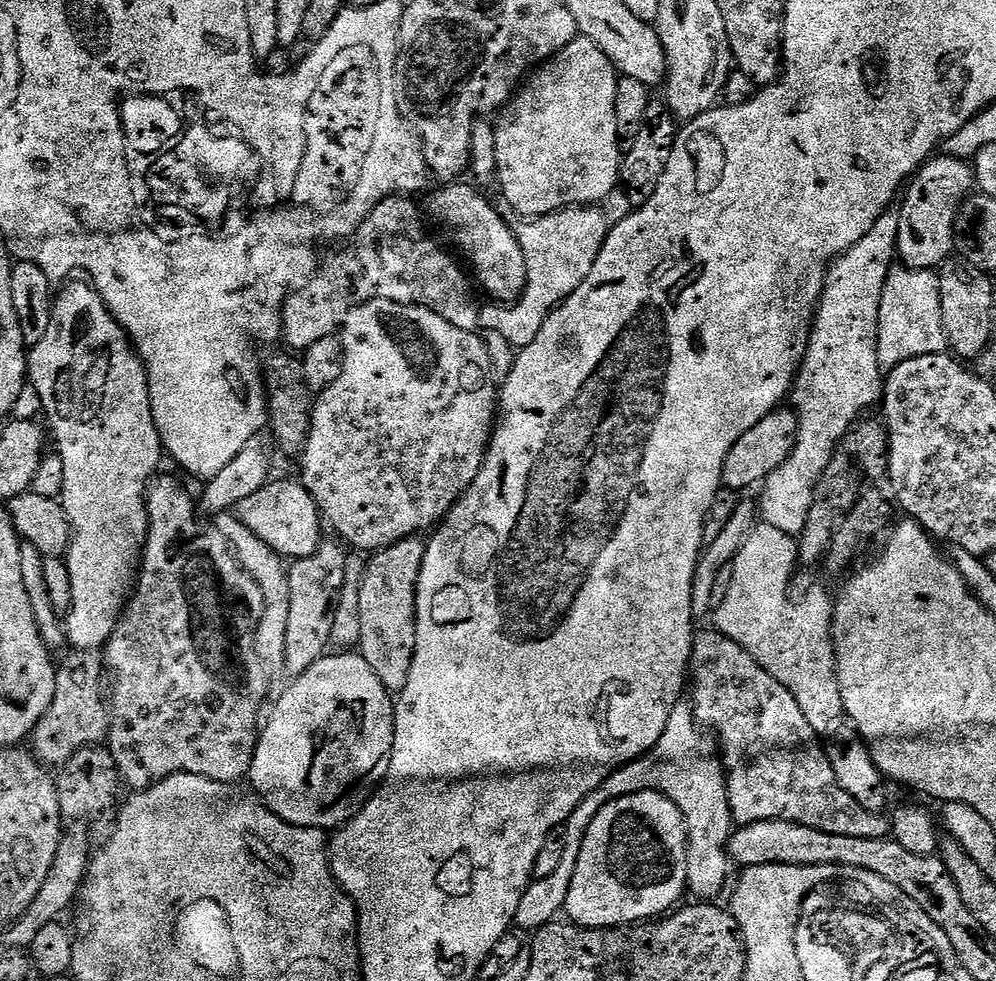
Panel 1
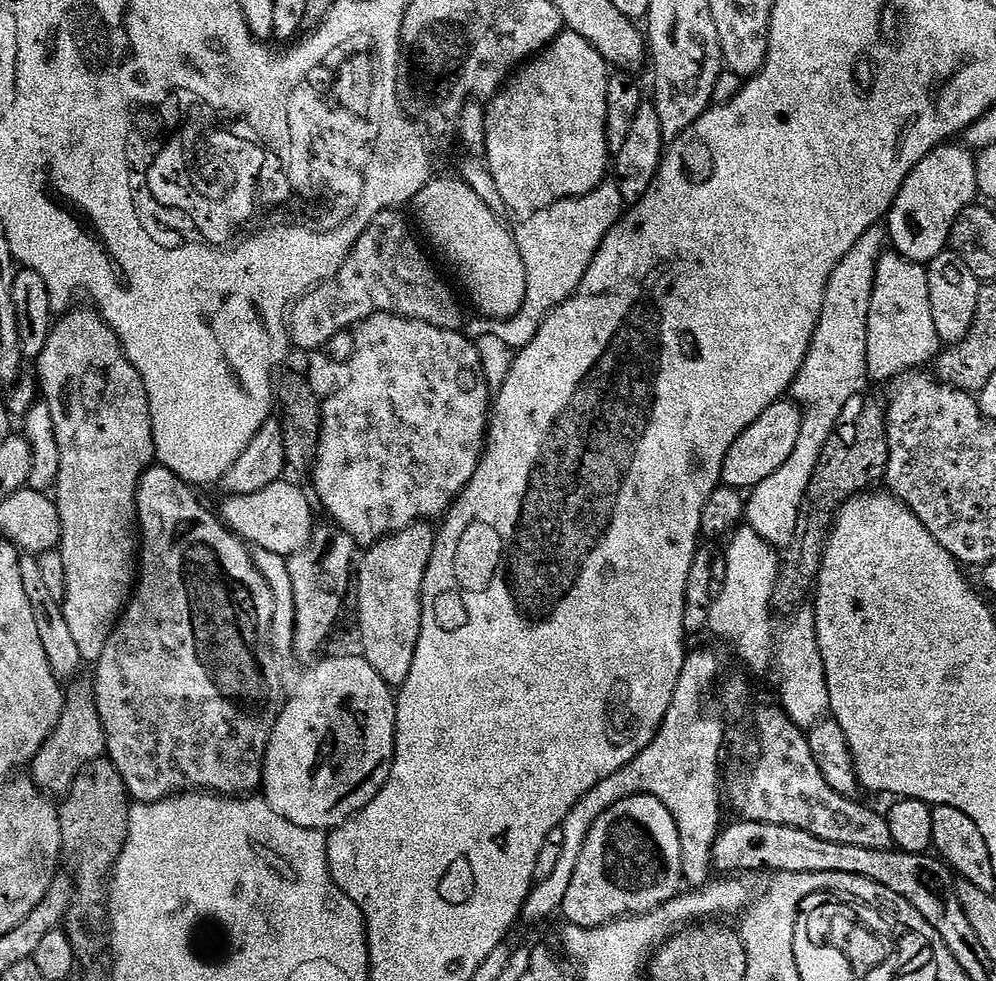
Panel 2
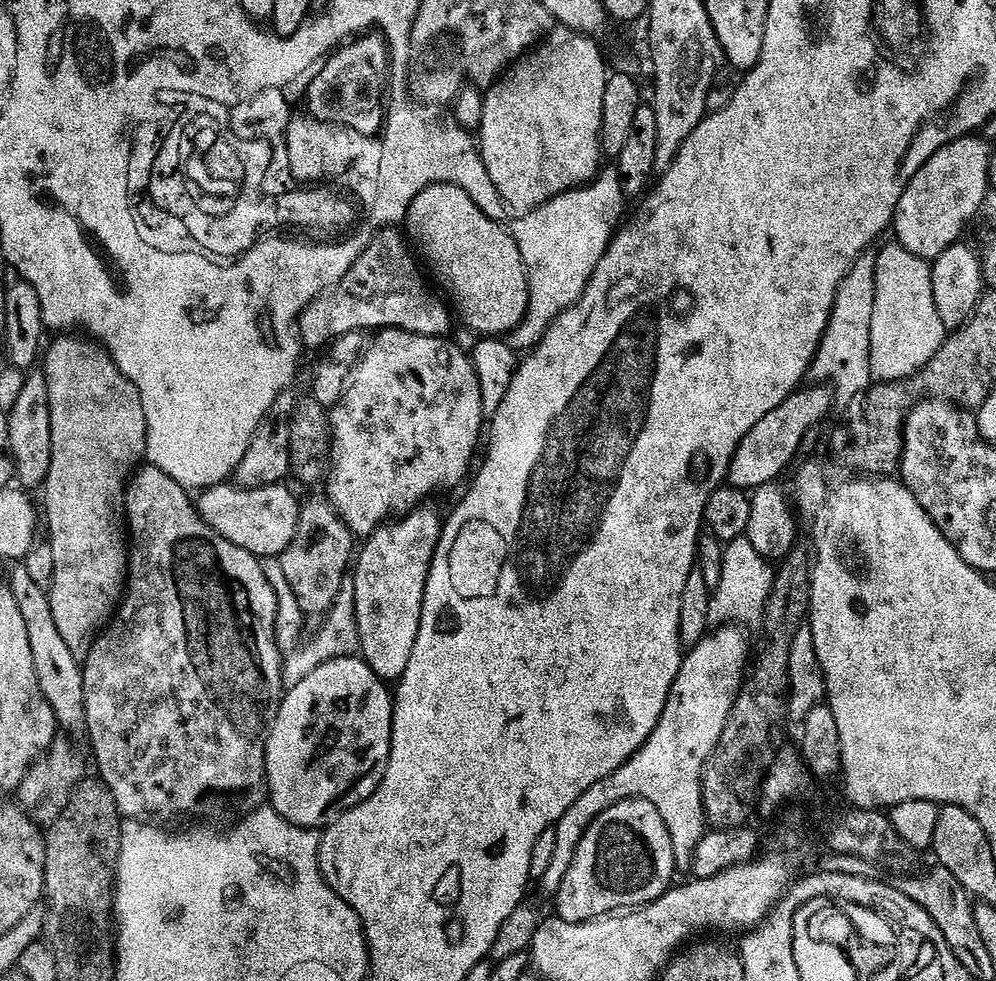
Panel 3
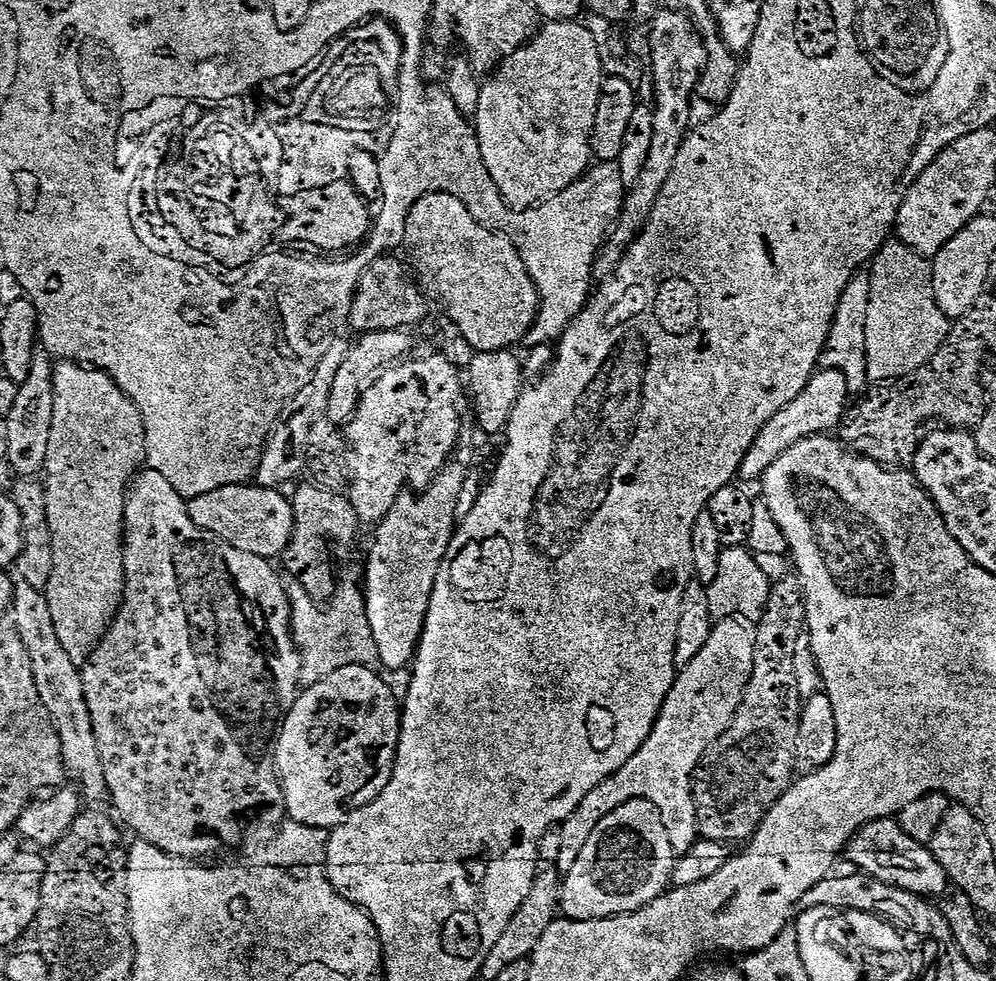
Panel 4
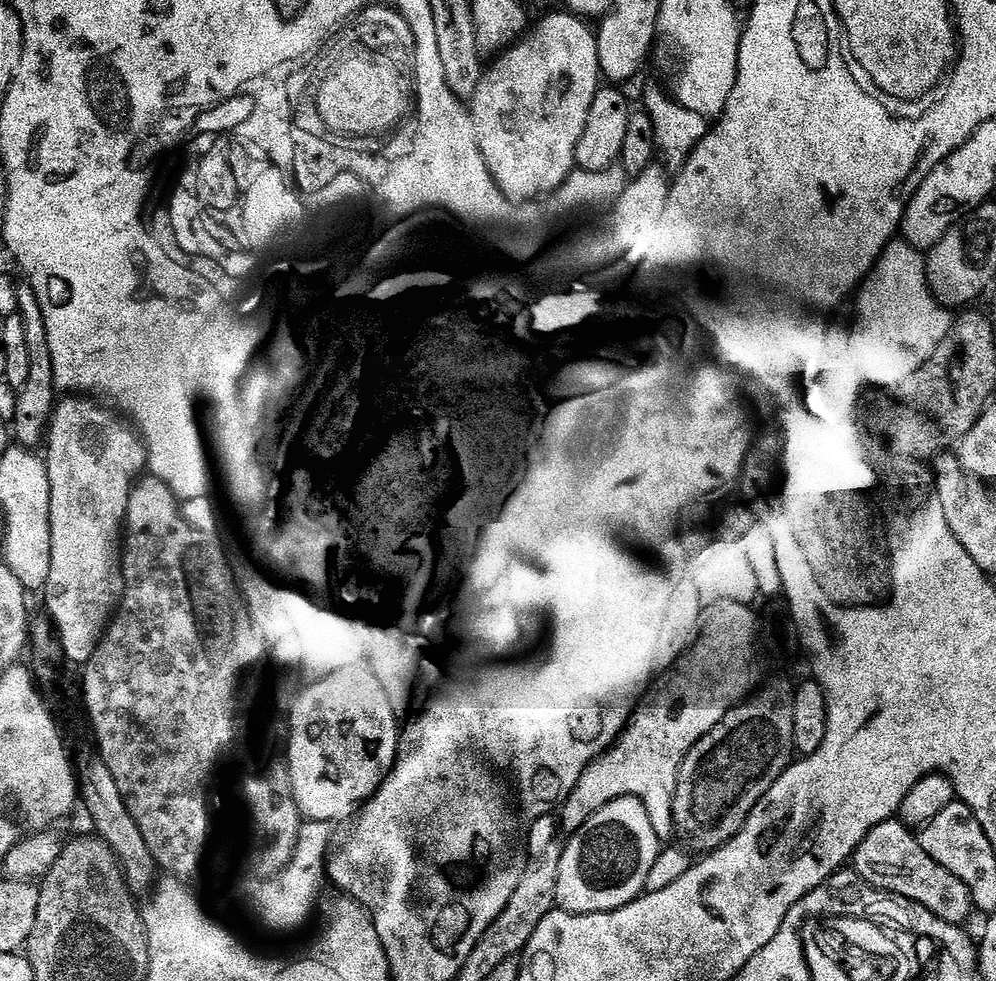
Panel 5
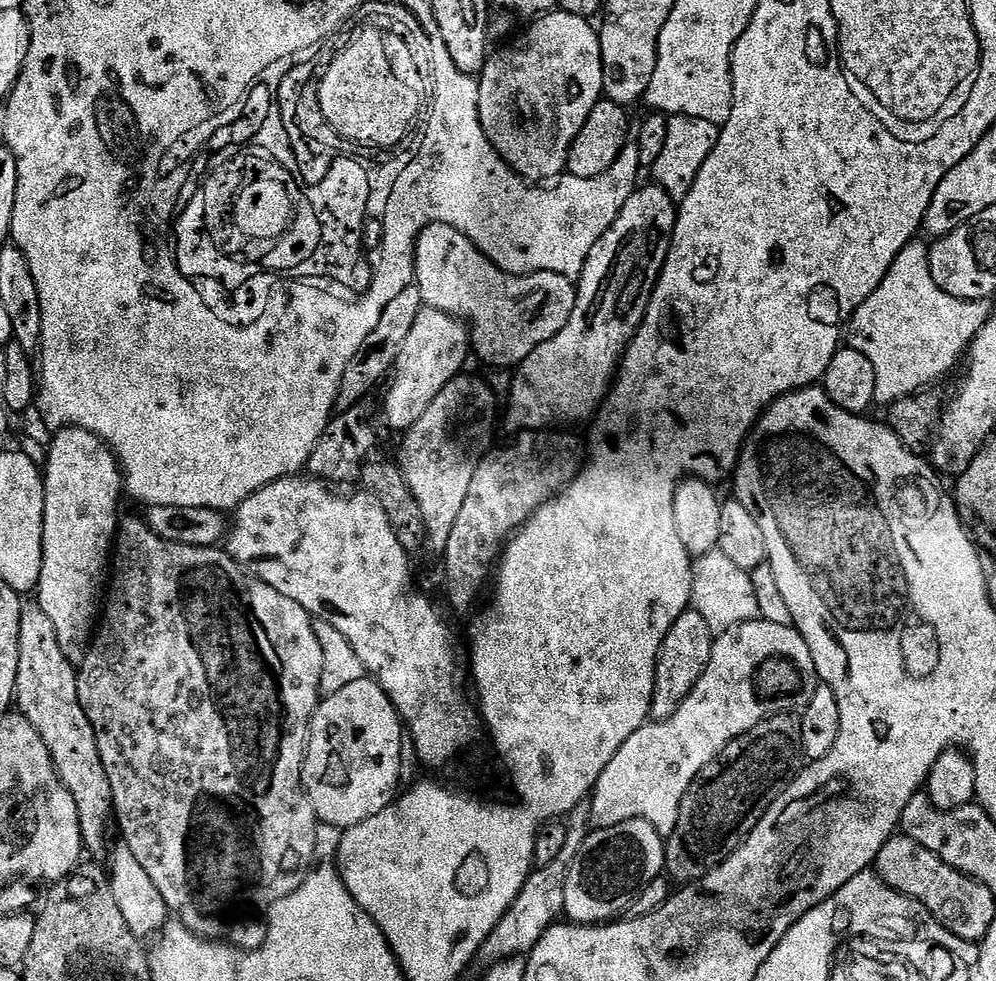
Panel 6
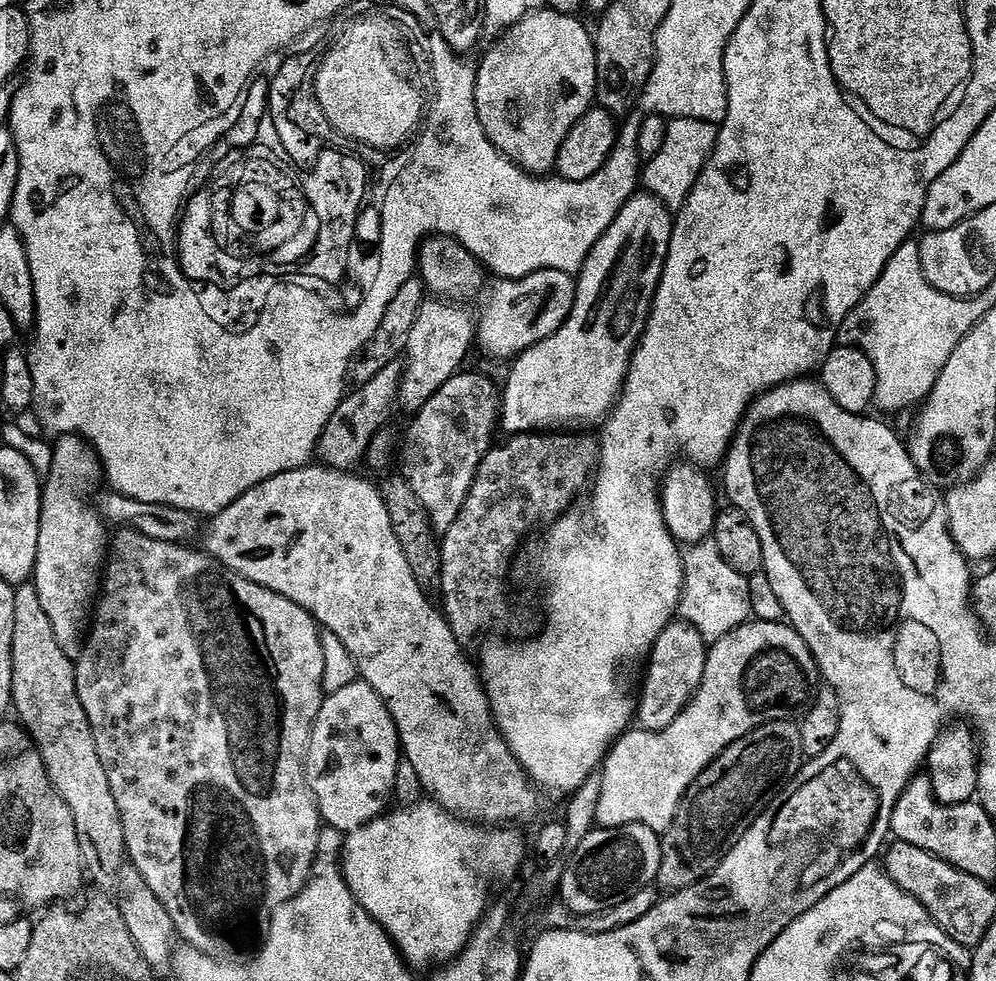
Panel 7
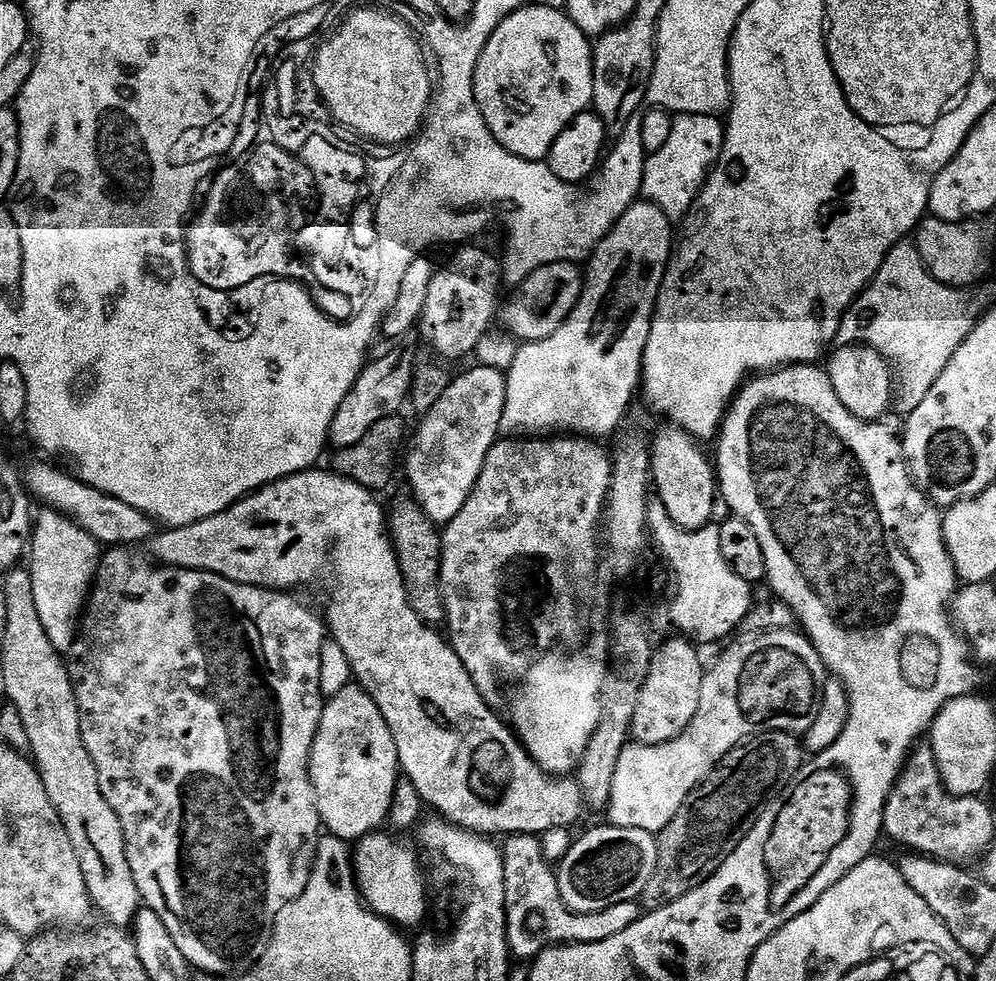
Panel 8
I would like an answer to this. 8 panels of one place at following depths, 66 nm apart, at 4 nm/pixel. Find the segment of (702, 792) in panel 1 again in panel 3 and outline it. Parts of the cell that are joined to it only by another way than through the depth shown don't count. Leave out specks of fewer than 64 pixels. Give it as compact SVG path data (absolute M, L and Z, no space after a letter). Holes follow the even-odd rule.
M722 626L693 645L687 654L681 659L678 678L671 687L670 698L667 699L662 718L658 726L652 732L647 742L614 774L599 780L567 811L554 829L553 840L555 851L548 866L547 872L541 875L540 880L552 880L552 884L564 881L569 872L569 866L573 864L576 851L580 846L581 839L588 832L597 817L601 816L606 809L620 804L624 800L646 800L650 802L662 814L667 829L670 830L671 844L674 846L674 856L677 869L683 873L689 873L697 847L707 827L707 819L704 814L703 779L704 767L710 757L715 754L725 736L722 729L726 712L730 708L732 696L736 692L742 664L750 657L748 642L745 636L736 626Z

